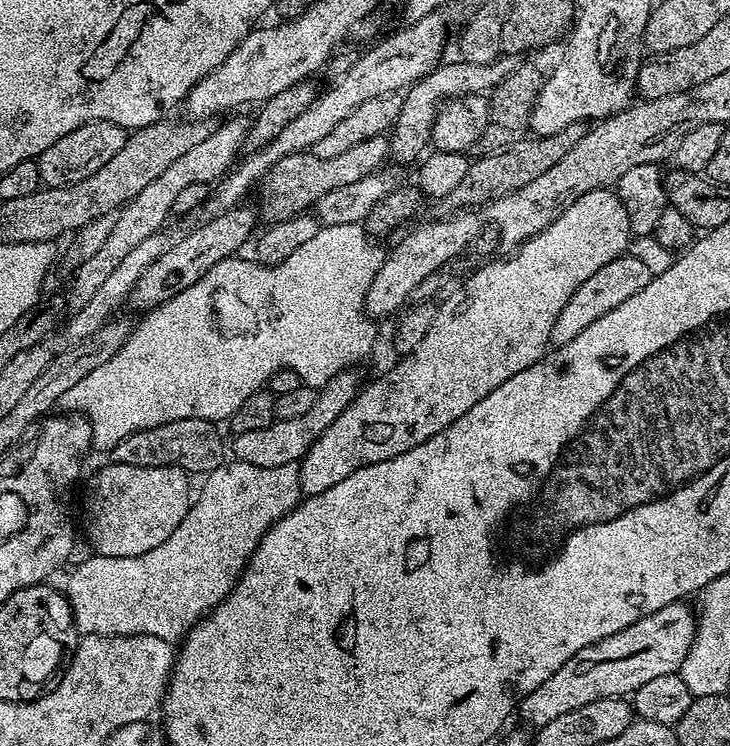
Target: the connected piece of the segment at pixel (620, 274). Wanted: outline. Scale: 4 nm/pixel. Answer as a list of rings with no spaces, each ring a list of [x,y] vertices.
[[[629,254],[614,258],[614,262],[606,262],[602,270],[594,270],[594,274],[590,274],[590,278],[586,278],[586,282],[582,282],[574,294],[570,294],[566,306],[562,306],[562,314],[558,314],[554,322],[554,330],[550,330],[549,345],[559,346],[578,338],[578,334],[582,334],[590,322],[598,322],[598,318],[602,318],[602,314],[610,314],[614,306],[622,306],[626,298],[634,298],[638,290],[646,290],[652,278],[645,263]]]

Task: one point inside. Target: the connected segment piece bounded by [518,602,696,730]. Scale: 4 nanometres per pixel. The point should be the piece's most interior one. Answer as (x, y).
(658, 644)

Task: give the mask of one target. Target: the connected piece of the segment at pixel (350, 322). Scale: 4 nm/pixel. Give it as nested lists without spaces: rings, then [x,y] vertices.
[[[363,223],[343,224],[342,226],[326,224],[320,227],[318,234],[314,234],[314,238],[309,238],[302,246],[298,246],[298,250],[294,250],[294,254],[290,254],[290,258],[277,264],[261,264],[252,258],[240,260],[239,255],[218,262],[218,266],[206,270],[206,274],[202,274],[202,278],[198,278],[198,282],[194,282],[194,286],[182,290],[182,294],[170,298],[162,306],[147,313],[141,319],[144,321],[137,328],[135,325],[129,331],[124,345],[115,352],[108,362],[102,362],[102,366],[98,366],[98,370],[90,370],[90,374],[86,374],[86,378],[82,378],[82,382],[77,382],[71,390],[66,390],[66,394],[62,394],[59,407],[65,413],[86,417],[92,427],[93,445],[97,449],[100,447],[104,450],[110,450],[115,444],[122,442],[122,438],[126,438],[138,430],[146,430],[150,426],[174,422],[178,418],[202,418],[213,422],[227,421],[235,414],[242,402],[245,402],[246,398],[263,389],[272,375],[284,368],[298,374],[301,385],[319,390],[322,386],[326,386],[326,382],[330,382],[330,378],[334,378],[334,374],[355,369],[356,363],[366,359],[376,344],[376,328],[372,325],[375,324],[373,317],[364,310],[366,290],[370,290],[370,282],[374,282],[374,274],[378,274],[380,263],[383,262],[386,255],[385,249],[380,249],[376,244],[379,243],[365,231]]]

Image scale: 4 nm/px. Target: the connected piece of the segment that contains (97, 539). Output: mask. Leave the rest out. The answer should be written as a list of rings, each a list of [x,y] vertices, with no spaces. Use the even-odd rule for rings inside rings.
[[[105,463],[105,468],[100,468],[92,476],[92,481],[88,484],[88,493],[84,496],[84,528],[82,524],[82,532],[88,535],[88,540],[92,543],[91,551],[98,556],[109,556],[110,558],[134,558],[138,554],[146,554],[146,550],[154,550],[154,546],[162,546],[162,542],[166,542],[166,538],[170,538],[170,534],[174,534],[178,522],[182,522],[182,518],[186,518],[188,508],[192,505],[194,492],[188,489],[189,473],[183,472],[180,468],[171,468],[170,466],[126,466],[125,464]]]

